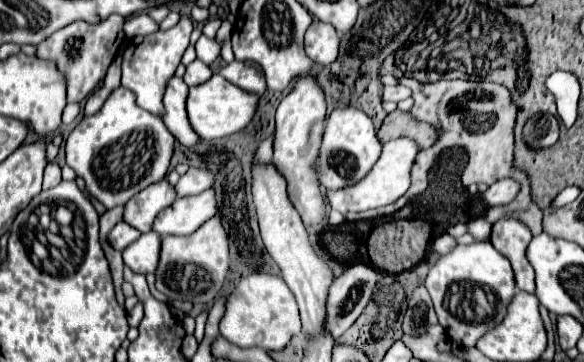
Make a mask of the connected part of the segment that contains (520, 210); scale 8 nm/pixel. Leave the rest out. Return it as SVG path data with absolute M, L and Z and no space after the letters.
M529 186L521 188L517 198L513 202L509 202L507 206L497 206L493 210L487 210L485 214L485 220L487 222L497 222L501 218L519 218L523 224L529 226L529 230L533 232L533 236L537 236L541 232L541 220L543 220L543 214L541 214L541 208L537 204L531 202L531 196L529 196Z

